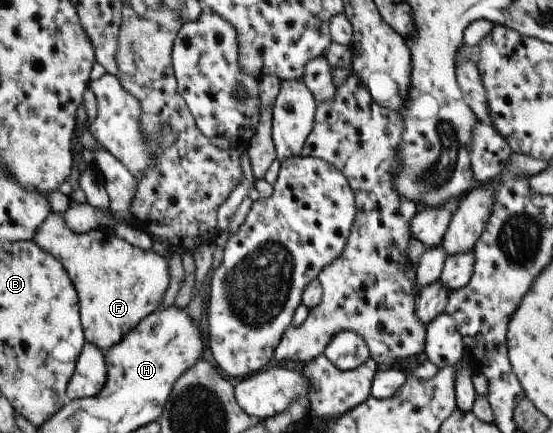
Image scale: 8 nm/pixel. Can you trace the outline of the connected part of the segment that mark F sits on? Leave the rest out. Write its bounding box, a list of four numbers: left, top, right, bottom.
[31,211,169,352]

